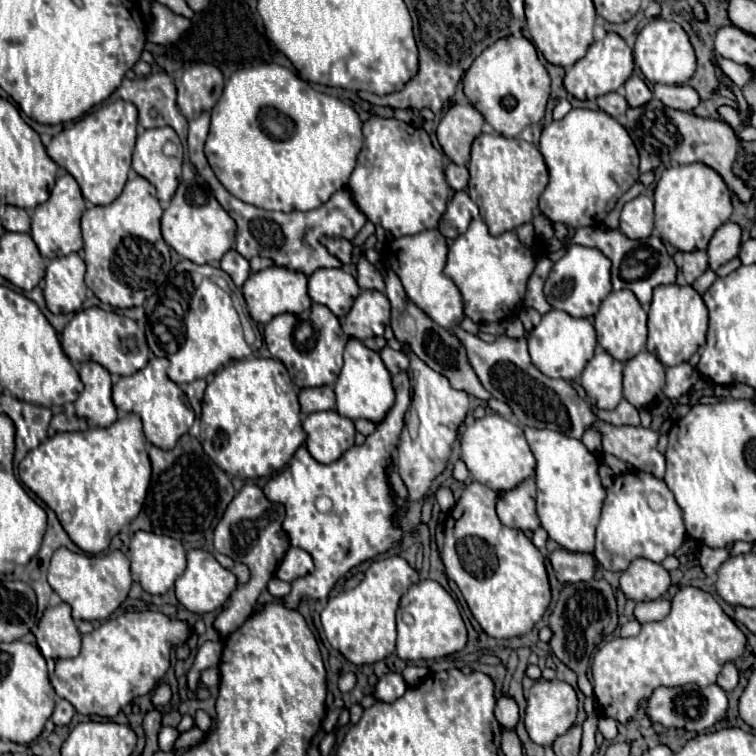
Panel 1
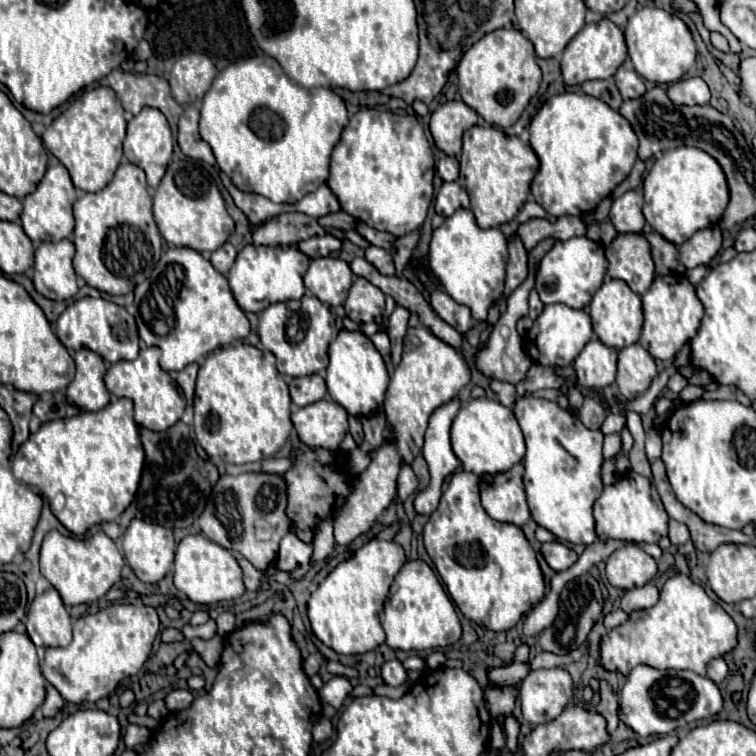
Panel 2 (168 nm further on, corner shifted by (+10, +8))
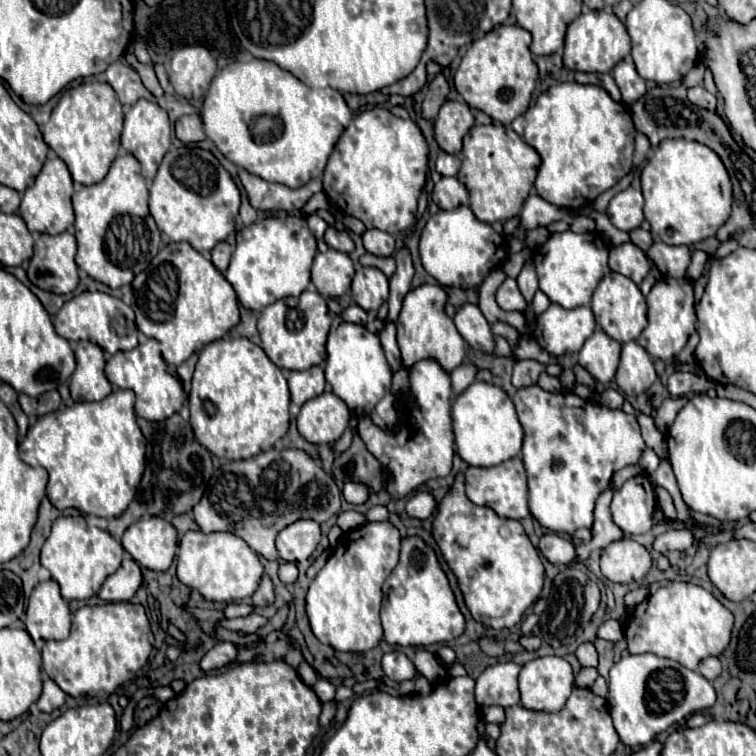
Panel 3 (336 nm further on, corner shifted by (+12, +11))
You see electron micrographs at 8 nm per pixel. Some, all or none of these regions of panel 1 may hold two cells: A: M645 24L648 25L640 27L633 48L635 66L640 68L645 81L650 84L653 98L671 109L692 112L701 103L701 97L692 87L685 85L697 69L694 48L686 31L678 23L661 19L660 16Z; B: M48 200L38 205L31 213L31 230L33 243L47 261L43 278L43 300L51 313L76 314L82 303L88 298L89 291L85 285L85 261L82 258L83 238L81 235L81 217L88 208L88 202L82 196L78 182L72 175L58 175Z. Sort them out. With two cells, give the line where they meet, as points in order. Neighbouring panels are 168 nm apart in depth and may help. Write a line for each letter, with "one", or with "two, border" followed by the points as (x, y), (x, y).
A: two, border (684, 84), (672, 85), (656, 82), (650, 85)
B: two, border (80, 253), (71, 252), (62, 256), (56, 256), (47, 261)

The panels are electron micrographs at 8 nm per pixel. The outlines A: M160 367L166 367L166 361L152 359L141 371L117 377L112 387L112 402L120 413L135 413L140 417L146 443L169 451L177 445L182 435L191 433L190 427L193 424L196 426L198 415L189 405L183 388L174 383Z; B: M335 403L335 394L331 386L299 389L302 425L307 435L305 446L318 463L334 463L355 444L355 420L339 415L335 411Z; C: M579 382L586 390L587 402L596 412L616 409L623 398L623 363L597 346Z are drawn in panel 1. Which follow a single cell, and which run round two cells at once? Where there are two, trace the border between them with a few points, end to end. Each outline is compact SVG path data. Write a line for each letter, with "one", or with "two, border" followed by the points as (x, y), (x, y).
A: one
B: two, border (334, 409), (329, 408), (327, 410), (315, 411), (302, 417)
C: one

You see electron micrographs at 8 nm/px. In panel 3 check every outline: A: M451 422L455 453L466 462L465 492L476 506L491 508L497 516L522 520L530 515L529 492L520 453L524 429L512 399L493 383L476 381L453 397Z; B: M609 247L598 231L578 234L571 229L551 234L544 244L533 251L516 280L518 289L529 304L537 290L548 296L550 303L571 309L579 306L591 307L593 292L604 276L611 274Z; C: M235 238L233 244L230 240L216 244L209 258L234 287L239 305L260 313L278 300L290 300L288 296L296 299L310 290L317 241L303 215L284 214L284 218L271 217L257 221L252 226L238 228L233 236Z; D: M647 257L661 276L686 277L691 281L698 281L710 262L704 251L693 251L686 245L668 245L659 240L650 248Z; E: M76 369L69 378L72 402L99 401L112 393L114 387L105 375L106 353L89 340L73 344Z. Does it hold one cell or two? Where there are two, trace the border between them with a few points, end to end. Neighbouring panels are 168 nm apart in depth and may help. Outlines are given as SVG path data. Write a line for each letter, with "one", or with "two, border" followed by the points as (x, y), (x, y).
A: two, border (519, 456), (510, 457), (491, 466), (467, 465)
B: two, border (530, 259), (536, 272), (539, 288)
C: two, border (233, 243), (229, 259), (225, 274)
D: two, border (693, 251), (685, 271), (686, 276)
E: one

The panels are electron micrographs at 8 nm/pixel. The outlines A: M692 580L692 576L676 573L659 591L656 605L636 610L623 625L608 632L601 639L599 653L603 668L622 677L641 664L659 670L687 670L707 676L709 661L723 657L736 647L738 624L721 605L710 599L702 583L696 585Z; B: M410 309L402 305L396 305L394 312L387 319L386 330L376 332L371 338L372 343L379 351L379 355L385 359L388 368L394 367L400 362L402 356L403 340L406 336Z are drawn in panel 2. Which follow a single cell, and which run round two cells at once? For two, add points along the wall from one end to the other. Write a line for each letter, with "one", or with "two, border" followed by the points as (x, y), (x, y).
A: one
B: two, border (386, 330), (390, 344), (390, 361), (392, 366)

